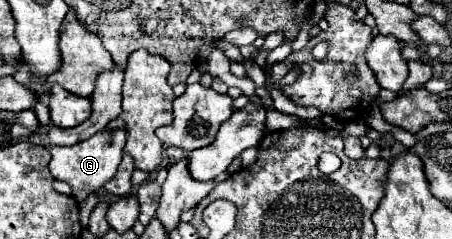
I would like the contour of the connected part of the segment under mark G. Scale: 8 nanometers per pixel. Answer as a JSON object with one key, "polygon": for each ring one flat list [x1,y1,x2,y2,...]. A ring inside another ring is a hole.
{"polygon":[[102,130,74,146,50,146,50,154,52,154,50,172,56,180,68,182,72,186,72,198,84,202,92,192,100,190,108,180,114,178,118,164,122,160,124,140,126,140,124,130,114,130,114,132]]}

